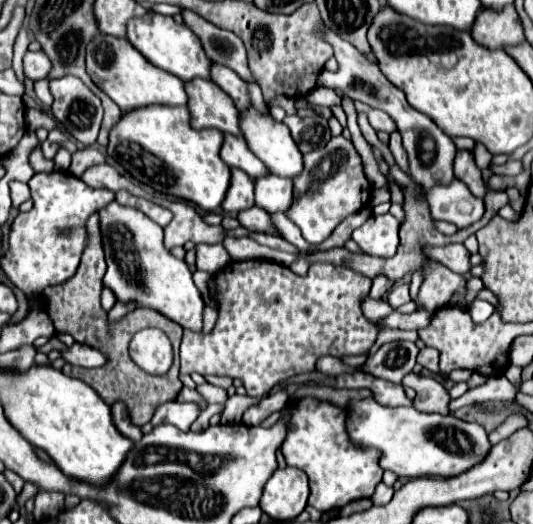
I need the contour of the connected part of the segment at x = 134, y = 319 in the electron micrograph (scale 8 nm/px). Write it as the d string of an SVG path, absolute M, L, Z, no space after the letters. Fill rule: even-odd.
M96 213L88 217L86 233L88 233L88 243L84 247L76 277L72 277L72 281L66 281L64 285L54 285L54 287L44 289L42 291L44 309L46 309L48 317L52 319L54 329L58 333L70 333L76 339L76 343L98 349L100 353L104 353L108 357L108 361L98 369L82 369L82 367L74 367L74 365L64 365L62 367L64 375L76 377L76 379L82 379L84 383L88 383L104 399L106 405L124 401L132 423L142 427L150 421L154 407L158 407L166 401L174 401L182 389L180 379L178 379L178 367L180 367L178 347L180 347L180 339L182 339L182 329L180 329L180 325L168 321L168 317L164 317L162 313L158 313L154 309L142 309L142 307L134 309L132 313L126 313L120 321L112 323L108 319L108 313L100 305L100 291L102 291L102 277L106 273L106 261L104 261L104 251L100 249L100 227L98 227ZM146 327L160 327L172 341L174 365L166 375L150 375L150 373L142 371L128 355L128 343L130 343L132 335Z

